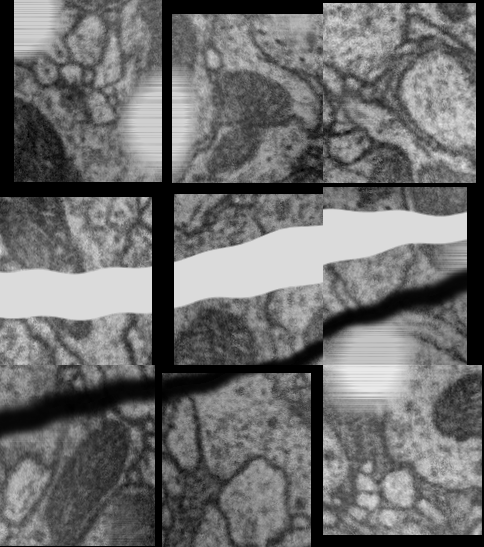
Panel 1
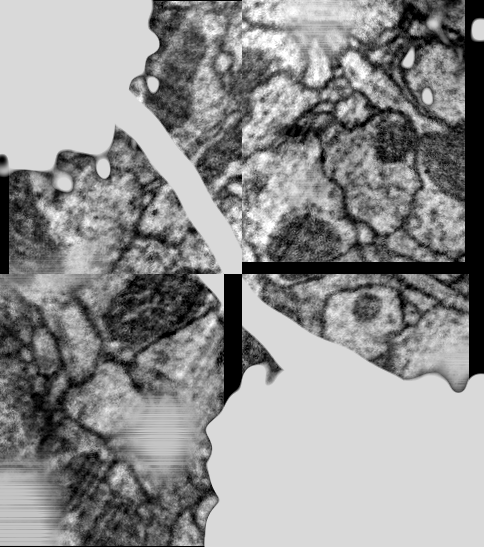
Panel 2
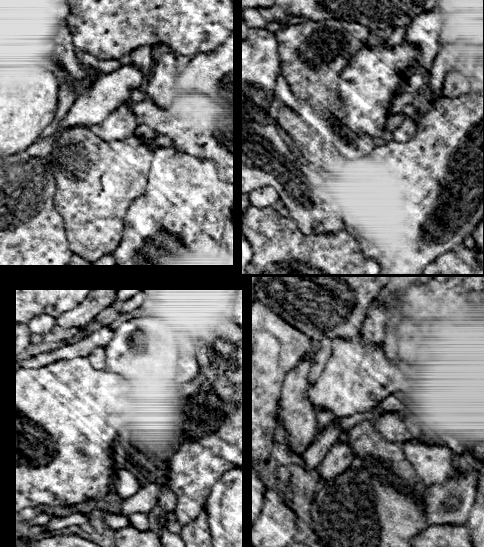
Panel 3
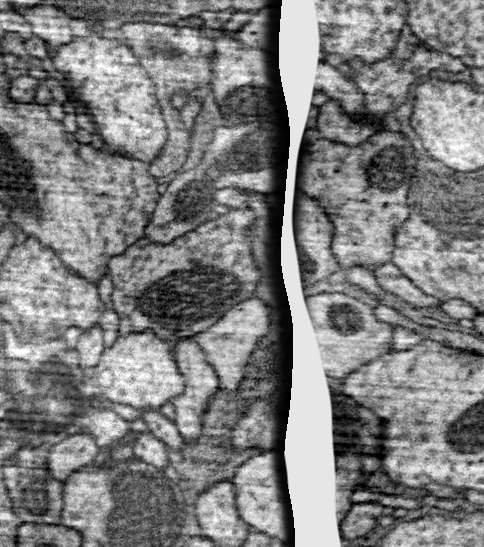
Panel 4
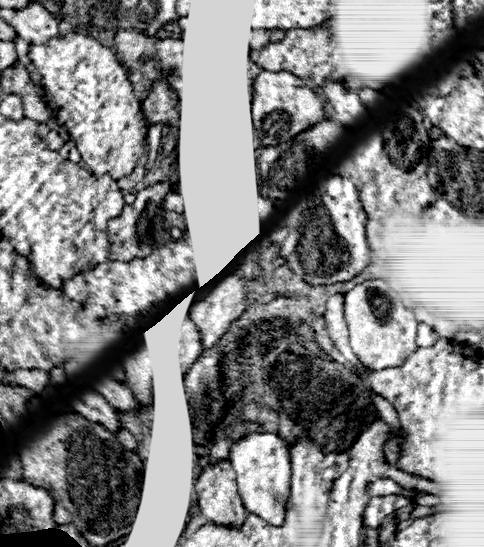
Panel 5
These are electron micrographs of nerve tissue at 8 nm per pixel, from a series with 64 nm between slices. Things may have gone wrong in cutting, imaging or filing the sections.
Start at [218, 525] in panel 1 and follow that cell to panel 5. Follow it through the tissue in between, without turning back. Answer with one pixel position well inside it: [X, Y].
[217, 490]

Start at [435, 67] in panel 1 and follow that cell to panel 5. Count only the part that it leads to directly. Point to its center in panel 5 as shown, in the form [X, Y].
[455, 100]

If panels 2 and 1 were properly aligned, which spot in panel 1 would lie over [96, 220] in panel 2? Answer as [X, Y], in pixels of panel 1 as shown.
[99, 208]

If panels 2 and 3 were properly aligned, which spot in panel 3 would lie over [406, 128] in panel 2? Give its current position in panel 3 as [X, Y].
[64, 148]

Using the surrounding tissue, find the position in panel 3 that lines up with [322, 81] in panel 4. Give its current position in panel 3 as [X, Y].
[135, 75]

